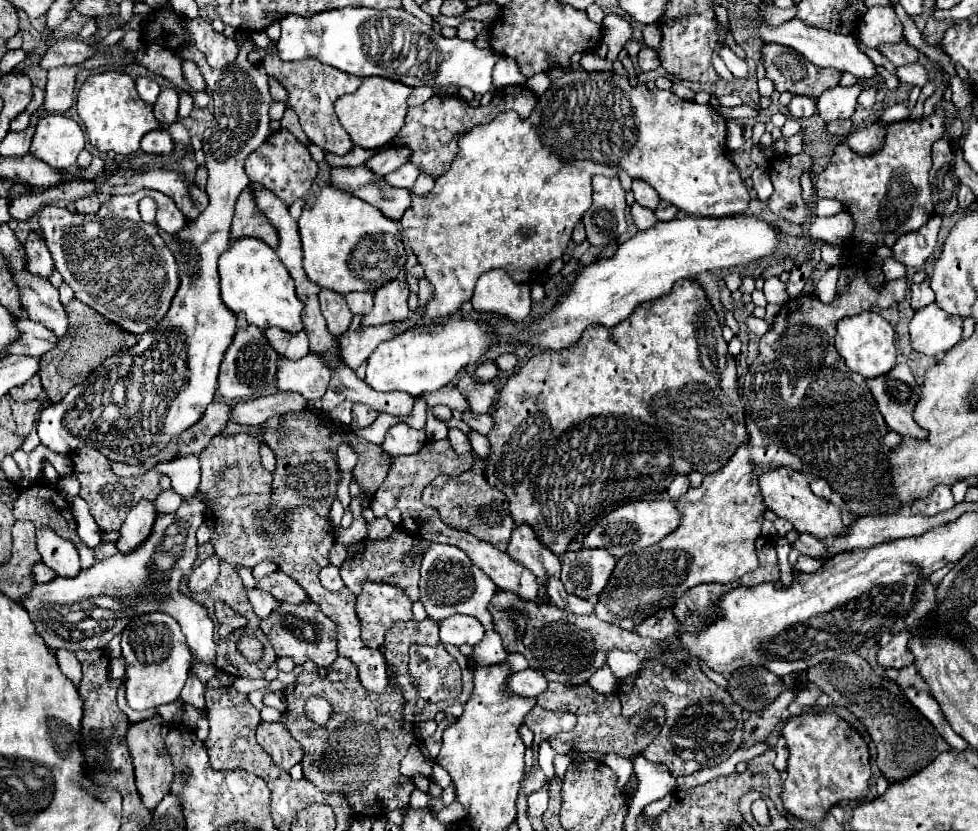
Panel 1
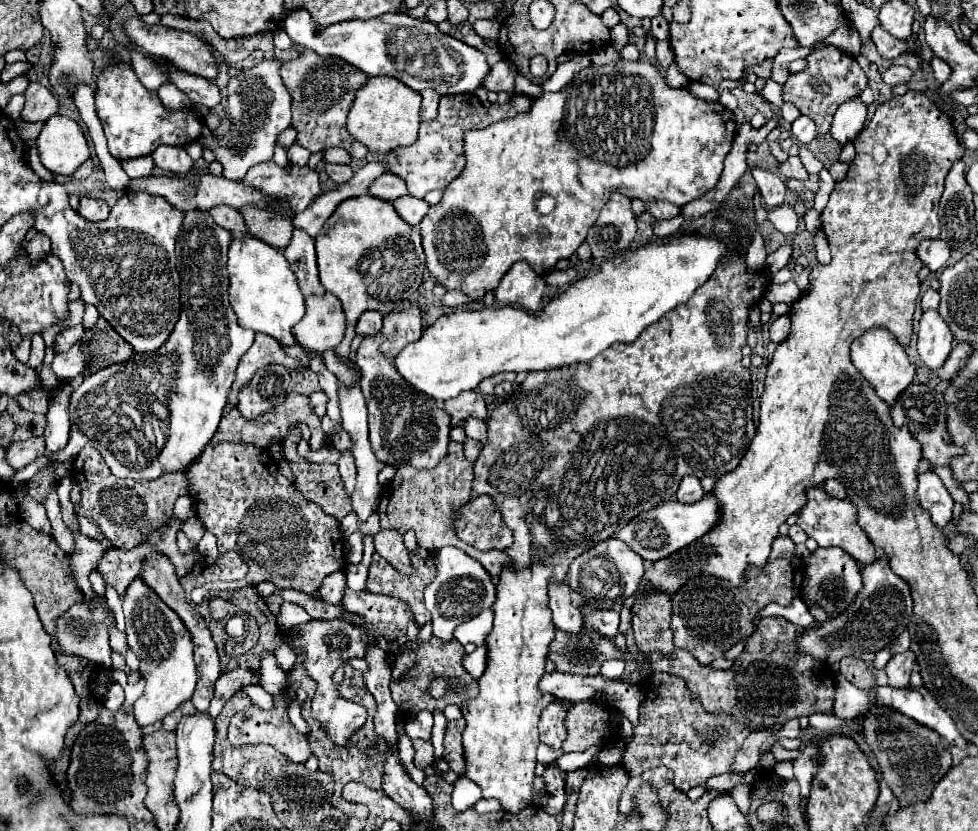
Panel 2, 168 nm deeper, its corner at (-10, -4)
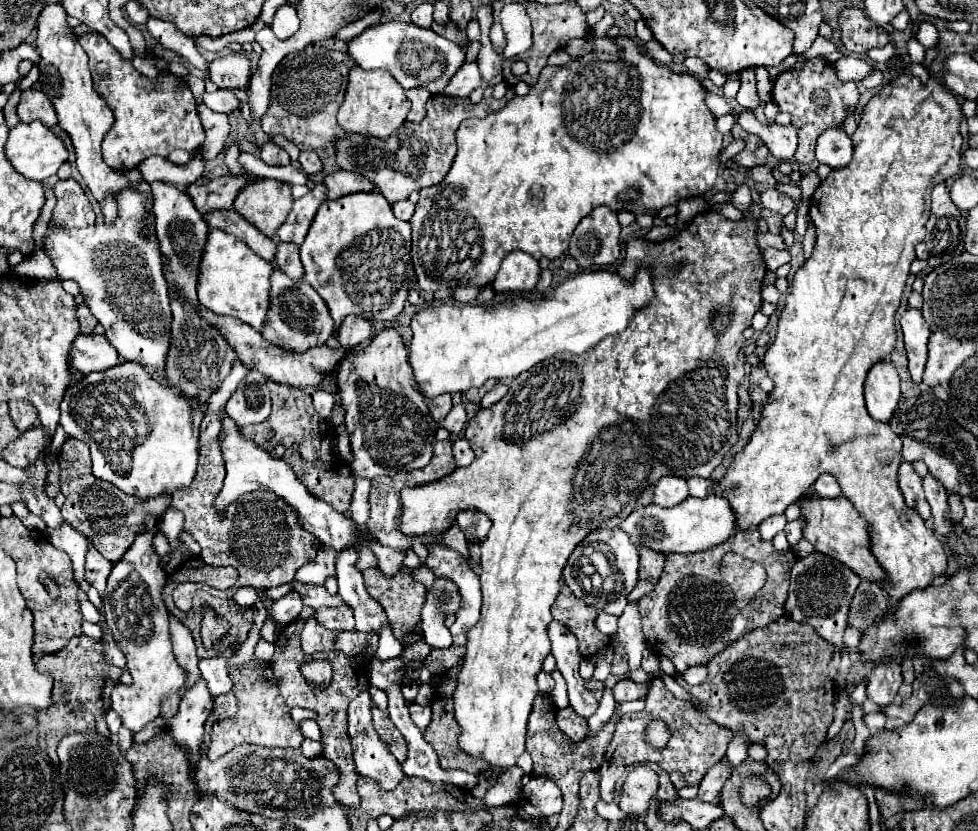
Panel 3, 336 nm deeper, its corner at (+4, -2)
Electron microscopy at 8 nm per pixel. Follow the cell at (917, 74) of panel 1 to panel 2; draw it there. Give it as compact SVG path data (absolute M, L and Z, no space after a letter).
M891 66L889 70L883 72L883 80L889 86L897 86L897 84L907 84L913 76L913 70L909 70L907 66Z

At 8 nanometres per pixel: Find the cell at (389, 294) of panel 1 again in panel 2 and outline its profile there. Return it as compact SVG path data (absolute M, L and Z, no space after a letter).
M411 306L411 310L391 312L385 316L383 328L375 336L363 338L355 354L355 364L361 370L359 386L369 410L371 450L383 464L399 466L407 460L415 468L435 468L435 462L447 454L451 416L443 412L441 402L415 392L415 388L411 388L393 368L395 354L409 342L419 340L421 332L421 310L417 306Z

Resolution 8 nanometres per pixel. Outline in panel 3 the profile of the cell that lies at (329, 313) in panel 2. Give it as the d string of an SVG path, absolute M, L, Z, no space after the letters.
M273 270L269 288L269 310L265 316L265 326L261 330L261 336L283 350L291 352L305 352L315 346L323 346L329 336L333 336L333 318L329 314L329 308L325 306L323 298L309 286L305 280L293 280L281 270Z

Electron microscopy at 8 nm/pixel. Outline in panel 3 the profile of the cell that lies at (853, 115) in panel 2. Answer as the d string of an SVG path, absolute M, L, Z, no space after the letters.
M825 130L817 140L817 162L833 170L845 168L853 158L853 144L845 130Z

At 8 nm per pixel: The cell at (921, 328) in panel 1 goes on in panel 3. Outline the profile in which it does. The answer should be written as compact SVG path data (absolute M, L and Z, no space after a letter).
M907 308L901 316L901 330L903 330L903 342L907 350L909 360L909 374L915 384L921 384L921 376L927 362L927 340L929 340L929 326L925 326L925 320L921 318L919 310Z

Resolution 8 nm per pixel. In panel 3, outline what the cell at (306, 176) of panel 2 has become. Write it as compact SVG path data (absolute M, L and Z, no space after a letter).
M227 176L227 178L215 178L207 184L193 184L185 188L185 194L193 200L195 208L201 214L209 214L211 210L229 210L233 208L233 200L237 198L239 190L249 184L253 178L239 178L239 176Z

